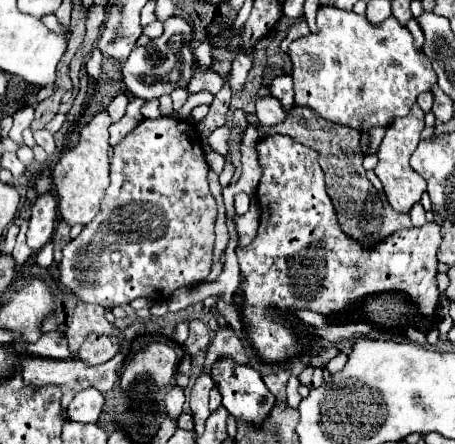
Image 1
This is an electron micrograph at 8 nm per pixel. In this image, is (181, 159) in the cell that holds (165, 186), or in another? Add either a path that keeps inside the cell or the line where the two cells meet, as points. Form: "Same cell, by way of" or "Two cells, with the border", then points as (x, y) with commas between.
Same cell, by way of (175, 173)

